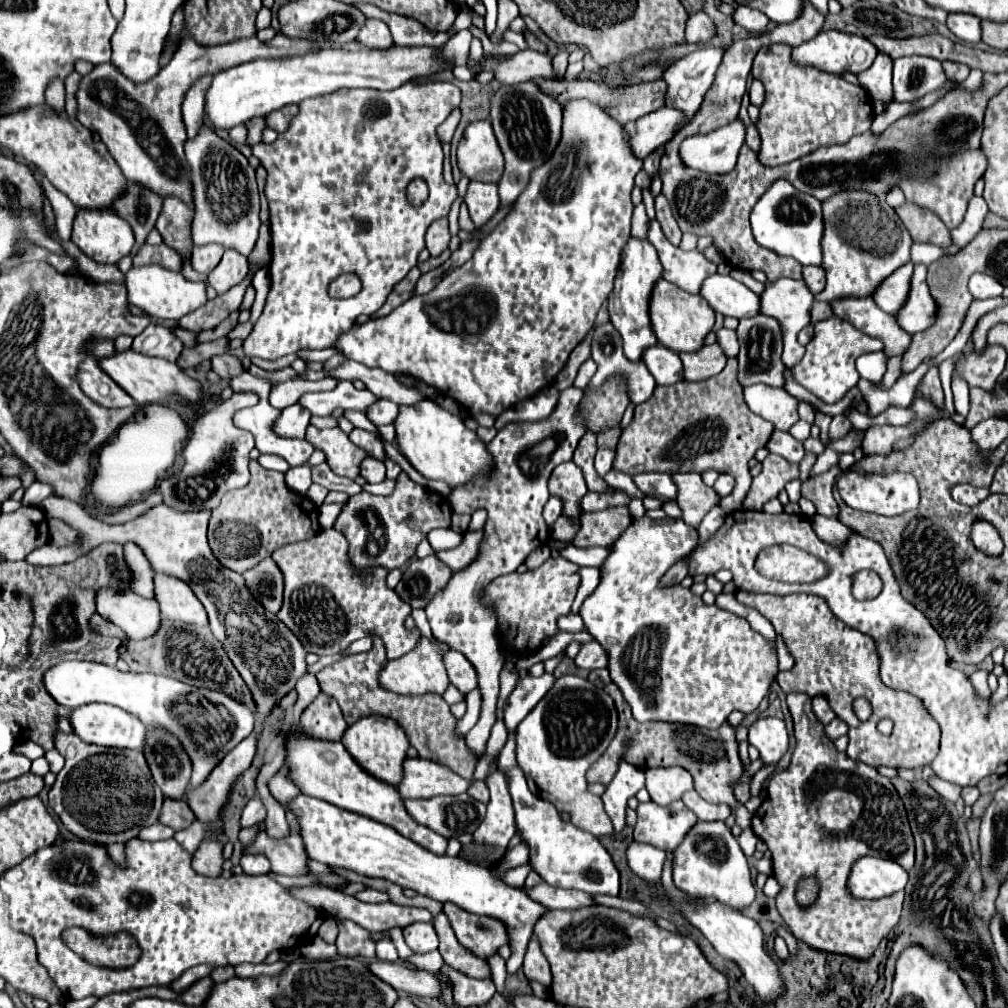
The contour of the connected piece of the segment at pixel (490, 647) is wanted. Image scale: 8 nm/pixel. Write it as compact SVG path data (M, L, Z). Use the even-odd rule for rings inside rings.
M576 386L564 390L558 402L558 410L554 410L554 414L542 422L532 422L532 424L524 422L522 436L514 436L512 426L502 428L496 434L496 438L488 444L490 454L494 454L494 464L498 466L494 478L490 478L486 486L464 486L452 490L452 494L448 496L452 510L456 514L474 514L478 508L484 508L488 512L484 538L478 548L478 558L474 558L466 568L458 570L458 574L454 572L448 584L442 590L438 590L424 608L428 614L428 622L432 626L432 634L444 640L452 650L462 652L478 672L478 688L482 690L482 712L478 724L466 734L466 744L476 750L478 758L484 754L486 740L496 722L496 704L500 690L498 674L504 664L504 654L496 636L498 630L496 630L494 608L482 606L478 596L494 578L514 572L532 550L546 544L550 536L550 528L542 518L542 508L550 496L546 482L558 464L572 460L578 440L588 430L586 420L578 416L584 396L586 392ZM546 438L554 440L554 450L550 456L540 456L538 446Z

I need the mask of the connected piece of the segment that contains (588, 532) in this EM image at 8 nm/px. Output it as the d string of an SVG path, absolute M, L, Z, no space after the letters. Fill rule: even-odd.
M626 506L608 508L602 512L586 512L582 514L582 528L574 536L572 544L580 548L588 546L610 546L618 540L618 536L628 528L632 516Z

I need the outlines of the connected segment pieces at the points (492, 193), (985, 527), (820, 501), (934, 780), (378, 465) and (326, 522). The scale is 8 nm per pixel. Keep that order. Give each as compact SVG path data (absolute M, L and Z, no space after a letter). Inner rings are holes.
M470 182L468 192L464 198L470 218L474 220L476 228L486 224L500 208L500 196L496 184L484 184L484 182Z
M982 518L976 520L972 524L972 536L970 538L972 538L972 544L988 556L1000 556L1004 550L1004 544L1002 544L998 530L988 520L982 520Z
M832 466L826 474L820 474L816 478L810 478L808 482L802 484L802 496L816 506L816 514L826 516L826 518L838 518L838 504L832 496L832 488L836 484L836 476L840 474L838 466Z
M932 776L930 780L928 780L928 784L942 796L942 798L946 798L946 800L950 800L950 802L956 802L958 798L960 798L960 786L958 784L954 784L954 782L946 782L946 780L942 780L942 778L938 778L938 776Z
M366 458L366 462L362 462L362 476L368 482L382 482L386 480L386 466L382 460L376 458Z
M334 502L334 504L322 504L320 506L320 526L330 528L334 520L340 516L340 510L344 510L344 502Z

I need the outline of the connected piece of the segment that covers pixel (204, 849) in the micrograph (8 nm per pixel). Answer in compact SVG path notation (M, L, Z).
M200 842L194 854L194 868L206 876L220 876L224 866L222 846L218 842Z

